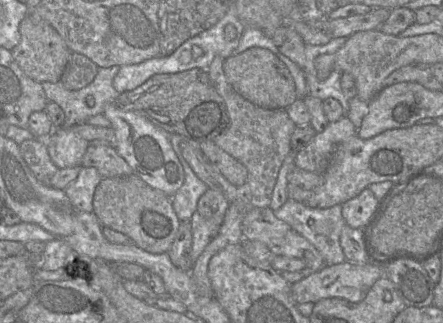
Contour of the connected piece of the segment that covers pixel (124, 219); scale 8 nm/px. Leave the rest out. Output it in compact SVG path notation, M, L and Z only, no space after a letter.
M136 173L102 178L94 192L93 212L102 227L119 231L139 248L157 254L169 250L181 222L173 209L171 197L149 186Z

